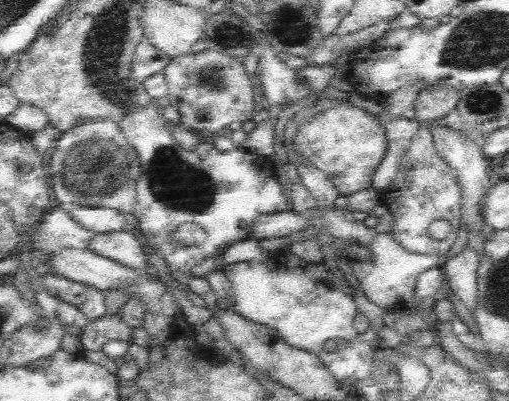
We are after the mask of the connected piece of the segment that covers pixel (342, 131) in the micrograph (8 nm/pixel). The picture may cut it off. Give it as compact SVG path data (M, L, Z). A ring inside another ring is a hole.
M335 105L333 109L317 113L299 127L293 143L305 159L309 159L319 171L325 171L341 197L349 197L371 187L373 177L389 151L387 131L381 121L373 113L353 105Z

